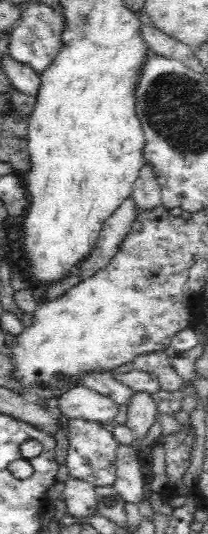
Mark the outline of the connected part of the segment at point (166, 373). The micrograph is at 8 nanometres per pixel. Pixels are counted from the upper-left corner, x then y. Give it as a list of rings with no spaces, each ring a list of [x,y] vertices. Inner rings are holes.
[[[166,351],[154,352],[136,357],[132,364],[137,371],[146,373],[158,380],[163,391],[174,391],[182,385],[182,379],[176,369],[172,367],[172,361]]]

